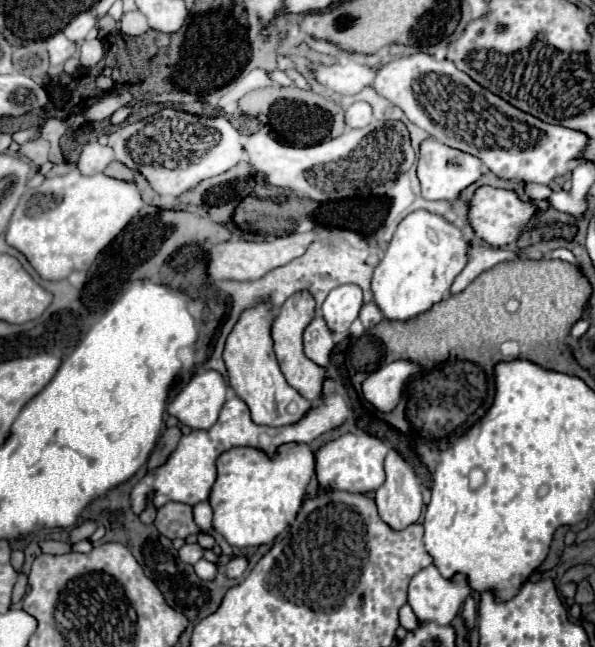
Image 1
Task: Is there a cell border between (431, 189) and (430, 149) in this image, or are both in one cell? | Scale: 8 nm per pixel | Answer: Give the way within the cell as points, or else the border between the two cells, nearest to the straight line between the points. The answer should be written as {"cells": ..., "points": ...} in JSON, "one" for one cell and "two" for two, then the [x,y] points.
{"cells":"one","points":[[438,167]]}

